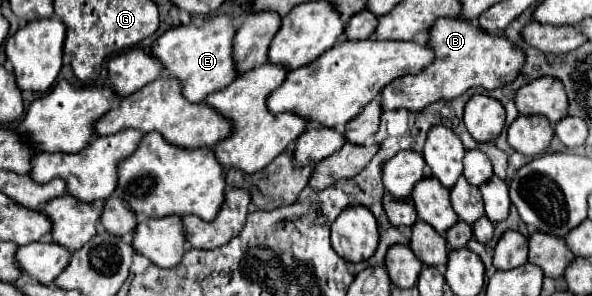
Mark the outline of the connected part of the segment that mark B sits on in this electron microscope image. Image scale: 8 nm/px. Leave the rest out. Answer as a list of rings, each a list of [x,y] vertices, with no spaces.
[[[440,17],[430,29],[430,47],[436,53],[436,59],[418,75],[406,75],[394,79],[386,89],[382,89],[382,109],[408,109],[420,111],[434,101],[448,101],[460,97],[470,87],[496,89],[518,77],[526,63],[526,53],[506,39],[504,35],[486,33],[474,21],[460,17]]]

